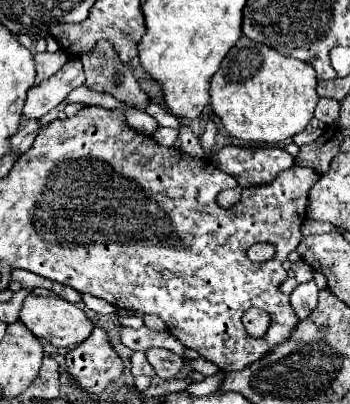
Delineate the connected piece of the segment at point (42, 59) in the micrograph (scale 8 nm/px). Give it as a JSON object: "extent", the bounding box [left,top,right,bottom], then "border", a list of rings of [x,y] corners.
{"extent":[34,50,68,83],"border":[[[58,50],[58,52],[42,52],[42,54],[36,54],[34,56],[34,62],[36,62],[36,76],[35,83],[40,83],[48,77],[54,75],[60,66],[66,62],[68,58]]]}

